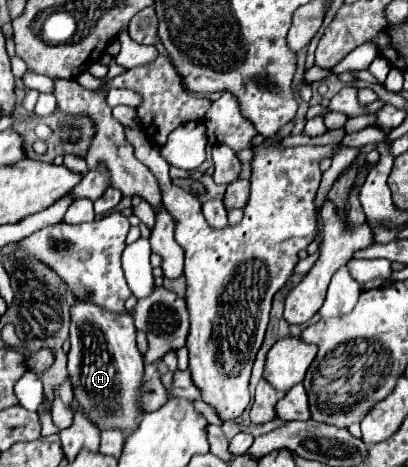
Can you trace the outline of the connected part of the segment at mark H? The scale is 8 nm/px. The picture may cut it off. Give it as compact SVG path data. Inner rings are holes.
M76 299L70 307L70 353L68 375L74 397L80 401L84 415L98 429L122 429L130 435L140 421L140 385L144 363L136 347L134 321L126 313L108 313L88 301Z

